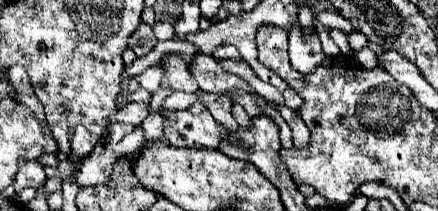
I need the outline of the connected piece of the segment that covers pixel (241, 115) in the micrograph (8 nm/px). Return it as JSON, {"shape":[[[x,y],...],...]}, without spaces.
{"shape":[[[233,107],[233,117],[235,117],[235,121],[243,127],[243,129],[251,129],[251,125],[253,125],[253,119],[247,115],[247,111],[243,109],[243,107]]]}

